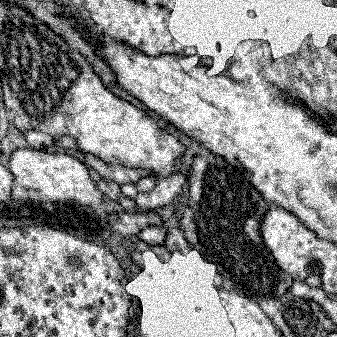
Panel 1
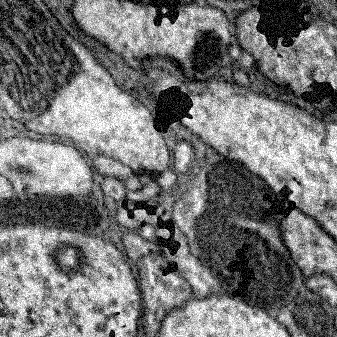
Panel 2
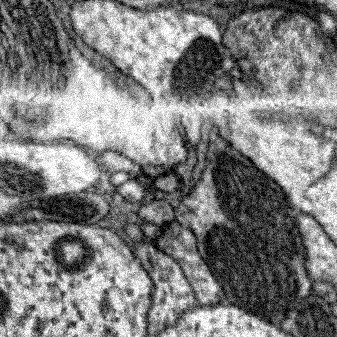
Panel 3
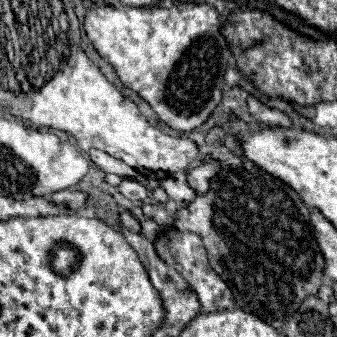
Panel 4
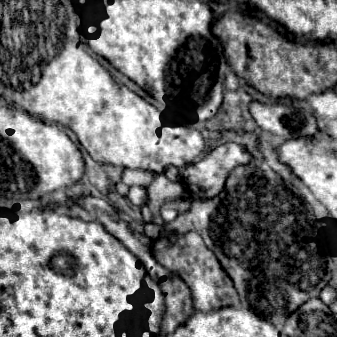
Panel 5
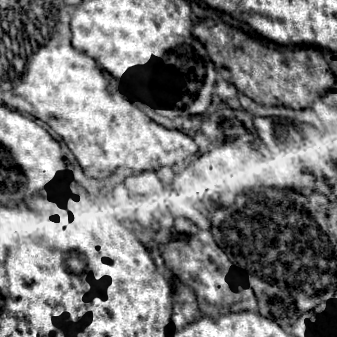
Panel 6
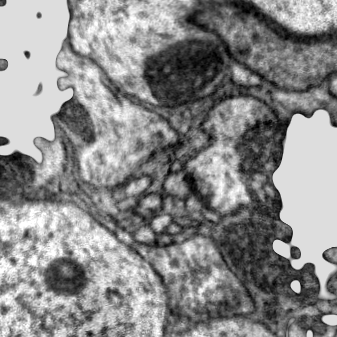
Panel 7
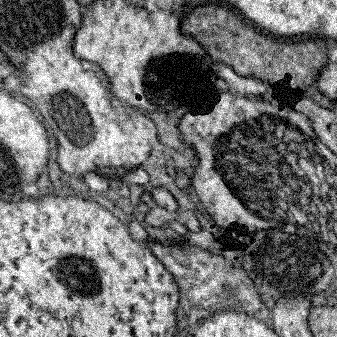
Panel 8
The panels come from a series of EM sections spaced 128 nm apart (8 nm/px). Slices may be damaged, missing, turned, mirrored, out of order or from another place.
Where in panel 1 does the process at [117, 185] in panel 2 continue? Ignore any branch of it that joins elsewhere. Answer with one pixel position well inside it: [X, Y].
[111, 190]

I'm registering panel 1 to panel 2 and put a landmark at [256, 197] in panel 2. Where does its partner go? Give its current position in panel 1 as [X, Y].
[254, 204]

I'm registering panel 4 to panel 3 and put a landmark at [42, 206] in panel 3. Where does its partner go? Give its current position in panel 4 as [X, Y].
[35, 204]

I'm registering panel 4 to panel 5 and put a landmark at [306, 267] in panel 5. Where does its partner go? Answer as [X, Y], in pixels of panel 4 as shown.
[305, 268]

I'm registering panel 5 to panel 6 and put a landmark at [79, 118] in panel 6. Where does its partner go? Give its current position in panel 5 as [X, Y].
[86, 116]

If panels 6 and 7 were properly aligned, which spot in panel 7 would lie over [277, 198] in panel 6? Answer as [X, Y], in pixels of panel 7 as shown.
[268, 198]

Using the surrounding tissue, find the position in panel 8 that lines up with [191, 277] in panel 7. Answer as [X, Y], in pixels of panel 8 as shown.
[192, 276]

